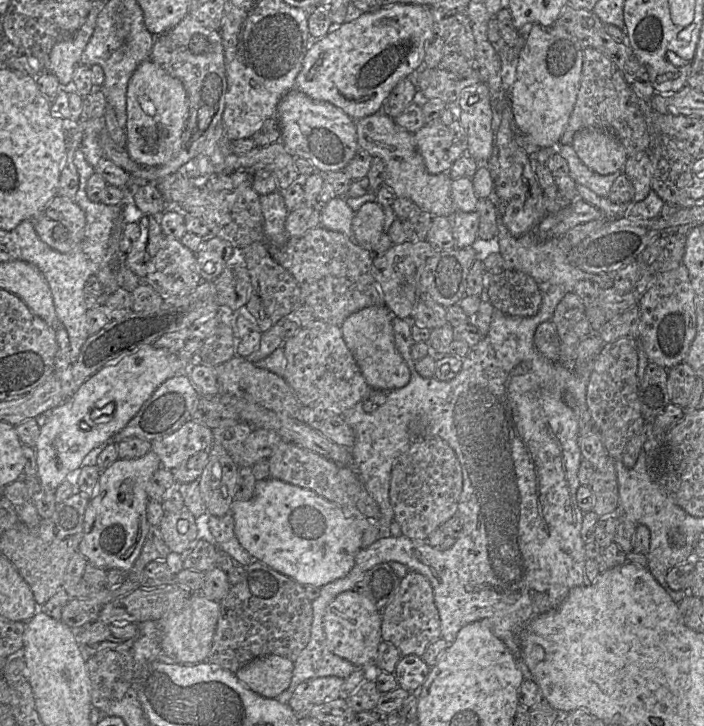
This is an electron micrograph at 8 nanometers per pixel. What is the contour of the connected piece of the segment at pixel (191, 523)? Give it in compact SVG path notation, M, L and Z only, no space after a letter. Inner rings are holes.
M185 507L173 513L164 513L159 529L170 552L185 555L197 540L196 519Z

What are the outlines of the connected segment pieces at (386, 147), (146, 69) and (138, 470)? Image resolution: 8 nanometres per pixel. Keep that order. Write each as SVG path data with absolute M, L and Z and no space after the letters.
M378 112L355 121L358 147L372 157L379 157L385 164L383 185L390 188L397 198L413 201L419 209L426 210L432 216L451 218L454 204L451 197L451 177L448 173L431 174L426 169L423 158L417 151L414 136L398 126L394 119Z
M151 58L138 65L126 92L126 150L140 166L159 166L178 150L188 119L188 98L182 82L166 73Z
M149 451L139 459L118 459L100 474L94 495L89 499L83 536L78 551L94 567L119 569L127 573L138 558L149 532L146 486L160 467L158 456Z

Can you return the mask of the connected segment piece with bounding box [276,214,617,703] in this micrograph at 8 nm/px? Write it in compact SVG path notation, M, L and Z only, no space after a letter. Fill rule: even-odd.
M498 214L497 226L498 226L497 239L500 246L499 252L504 260L503 268L506 270L516 270L525 273L535 280L542 294L542 303L540 309L537 314L531 317L509 316L503 314L498 309L494 309L489 332L477 345L471 347L470 352L468 353L466 358L463 359L463 365L461 367L460 372L453 379L449 381L440 381L435 377L424 378L416 371L415 361L411 357L411 347L414 344L411 335L412 323L410 320L392 317L392 327L393 327L396 348L401 354L406 364L408 365L411 373L411 378L409 380L409 383L402 388L388 392L387 401L371 413L366 413L363 410L363 402L359 402L354 407L348 409L342 414L344 420L352 428L355 436L354 445L350 449L352 454L352 466L350 467L353 467L356 470L362 484L366 488L369 495L377 503L380 509L380 517L379 520L376 522L379 526L379 538L368 547L360 549L355 556L354 565L351 568L351 570L344 576L320 587L319 588L320 592L318 597L311 601L313 619L311 624L310 639L306 647L302 650L302 652L298 656L298 658L293 662L294 669L289 687L276 698L281 703L287 703L289 699L292 697L297 686L308 679L326 677L326 676L336 676L345 679L357 669L350 661L335 655L328 648L326 637L323 631L323 615L329 603L338 594L344 591L354 590L356 583L363 577L363 575L369 569L371 569L373 566L379 563L382 562L388 563L390 561L399 562L405 565L408 568L408 571L411 570L418 572L424 575L429 580L430 585L433 589L434 602L439 612L439 617L441 621L441 636L446 642L451 644L455 640L460 629L465 625L477 620L488 618L489 625L492 631L494 632L494 634L505 643L505 645L509 648L509 650L515 655L517 659L521 659L519 635L520 632L523 630L523 628L527 625L527 623L534 617L556 608L565 599L565 597L568 595L571 589L573 589L574 587L584 585L586 583L585 562L587 560L587 556L585 552L585 542L583 541L581 536L581 528L582 528L584 512L579 508L576 498L576 493L580 486L578 478L578 469L582 458L581 451L578 446L579 423L575 412L570 407L568 407L566 403L563 401L563 394L565 392L572 394L576 402L586 402L586 392L587 392L589 378L591 375L591 367L580 367L578 370L573 372L570 366L566 366L561 362L549 361L537 351L536 347L534 346L533 339L537 327L543 322L551 321L554 315L554 311L558 306L558 304L560 303L560 301L569 292L574 292L574 287L578 281L591 280L596 282L601 287L601 289L608 289L614 286L614 276L616 275L617 272L588 273L573 266L569 262L568 256L571 249L574 246L568 244L566 239L564 239L564 236L561 237L560 239L539 241L536 239L535 234L532 232L525 234L519 238L515 238L514 236L511 235L507 227L504 225L500 214ZM413 421L417 421L421 425L423 425L423 431L425 435L438 436L442 438L445 442L447 442L448 445L454 450L462 469L463 486L459 498L457 512L463 521L463 526L459 535L457 536L455 543L446 550L441 550L437 547L432 547L431 545L428 544L426 540L410 539L404 535L391 536L389 532L389 527L391 525L391 522L393 521L393 509L391 507L390 498L389 498L390 475L393 464L395 463L397 458L409 447L409 445L414 439L411 435L411 422Z

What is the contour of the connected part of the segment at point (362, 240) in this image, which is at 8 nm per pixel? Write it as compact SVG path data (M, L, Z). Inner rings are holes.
M374 202L364 203L352 220L353 240L362 247L373 248L379 241L384 227L383 207Z

